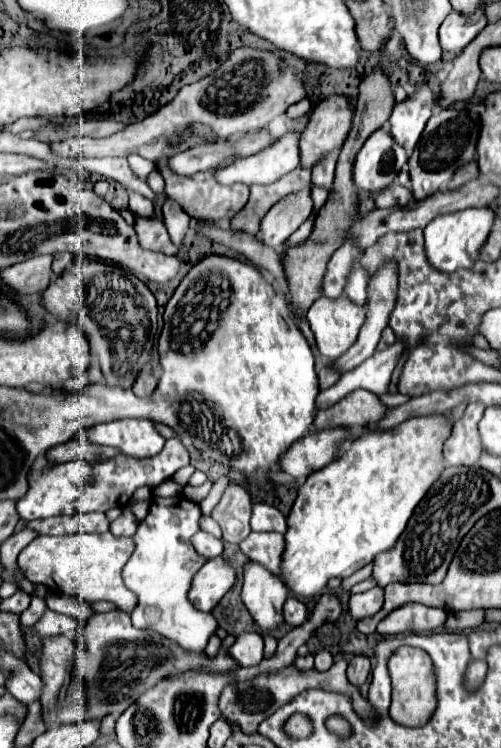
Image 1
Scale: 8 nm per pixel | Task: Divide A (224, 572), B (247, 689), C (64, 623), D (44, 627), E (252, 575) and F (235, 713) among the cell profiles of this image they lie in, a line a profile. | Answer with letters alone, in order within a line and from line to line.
A
B F
C D
E

